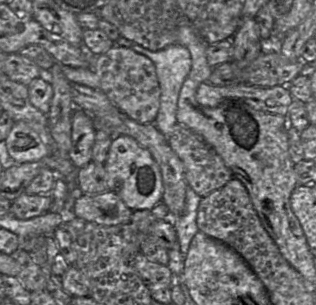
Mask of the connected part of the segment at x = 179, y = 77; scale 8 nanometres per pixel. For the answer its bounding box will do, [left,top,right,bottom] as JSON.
[129,43,191,139]

